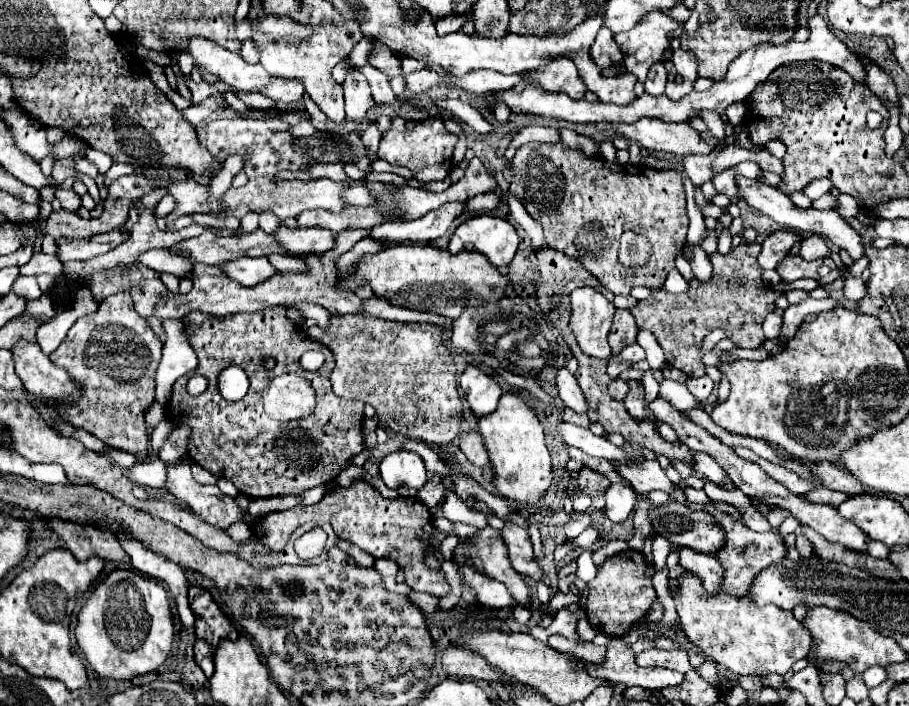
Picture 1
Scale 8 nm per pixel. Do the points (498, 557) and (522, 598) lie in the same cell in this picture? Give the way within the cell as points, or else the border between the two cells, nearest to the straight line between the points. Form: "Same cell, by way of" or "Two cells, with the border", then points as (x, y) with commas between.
Same cell, by way of (502, 577), (522, 597)

